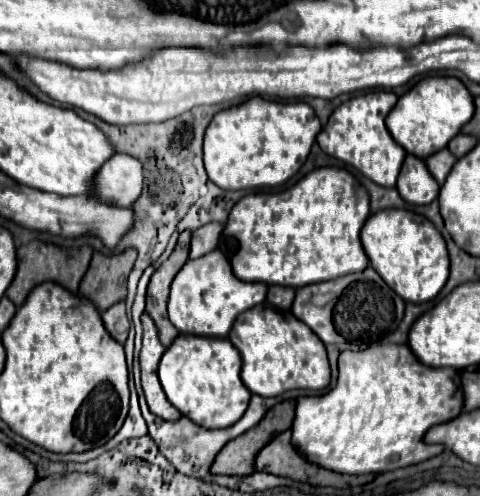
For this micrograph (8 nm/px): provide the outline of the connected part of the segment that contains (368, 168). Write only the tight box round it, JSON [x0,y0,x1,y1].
[318,92,406,186]

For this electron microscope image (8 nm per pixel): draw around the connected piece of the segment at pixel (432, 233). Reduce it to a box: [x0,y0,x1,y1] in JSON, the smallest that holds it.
[362,210,448,302]

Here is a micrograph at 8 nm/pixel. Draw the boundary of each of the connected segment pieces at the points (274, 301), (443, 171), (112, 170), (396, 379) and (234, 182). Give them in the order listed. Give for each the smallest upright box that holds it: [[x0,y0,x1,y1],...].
[[268,286,294,310],[426,148,456,184],[92,154,142,208],[292,344,464,474],[204,96,322,190]]

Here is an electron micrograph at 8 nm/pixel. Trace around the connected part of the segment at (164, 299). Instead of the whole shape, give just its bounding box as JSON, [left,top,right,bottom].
[146,230,192,348]

